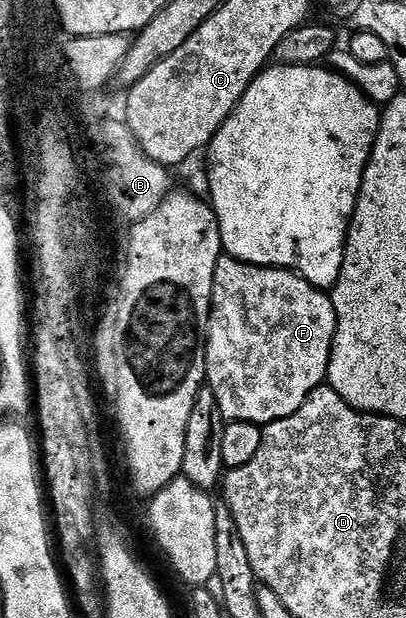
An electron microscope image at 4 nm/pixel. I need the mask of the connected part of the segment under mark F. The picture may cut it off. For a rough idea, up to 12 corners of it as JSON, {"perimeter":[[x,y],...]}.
{"perimeter":[[226,255],[206,388],[285,419],[327,379],[337,315],[289,269]]}

